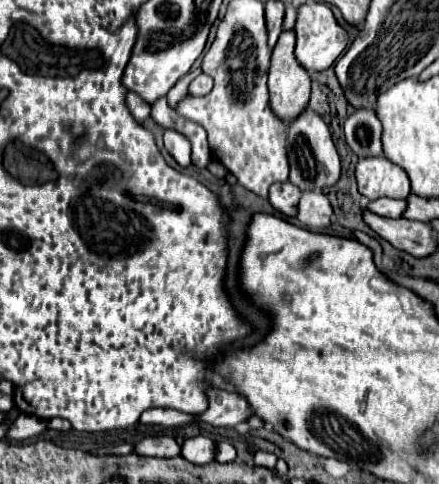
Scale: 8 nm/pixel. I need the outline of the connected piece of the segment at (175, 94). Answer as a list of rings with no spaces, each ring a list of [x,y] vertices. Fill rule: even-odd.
[[[196,69],[196,71],[184,75],[184,77],[168,91],[168,105],[170,105],[170,107],[176,107],[176,103],[178,103],[182,97],[188,95],[188,83],[190,83],[198,73],[200,73],[200,69]]]

